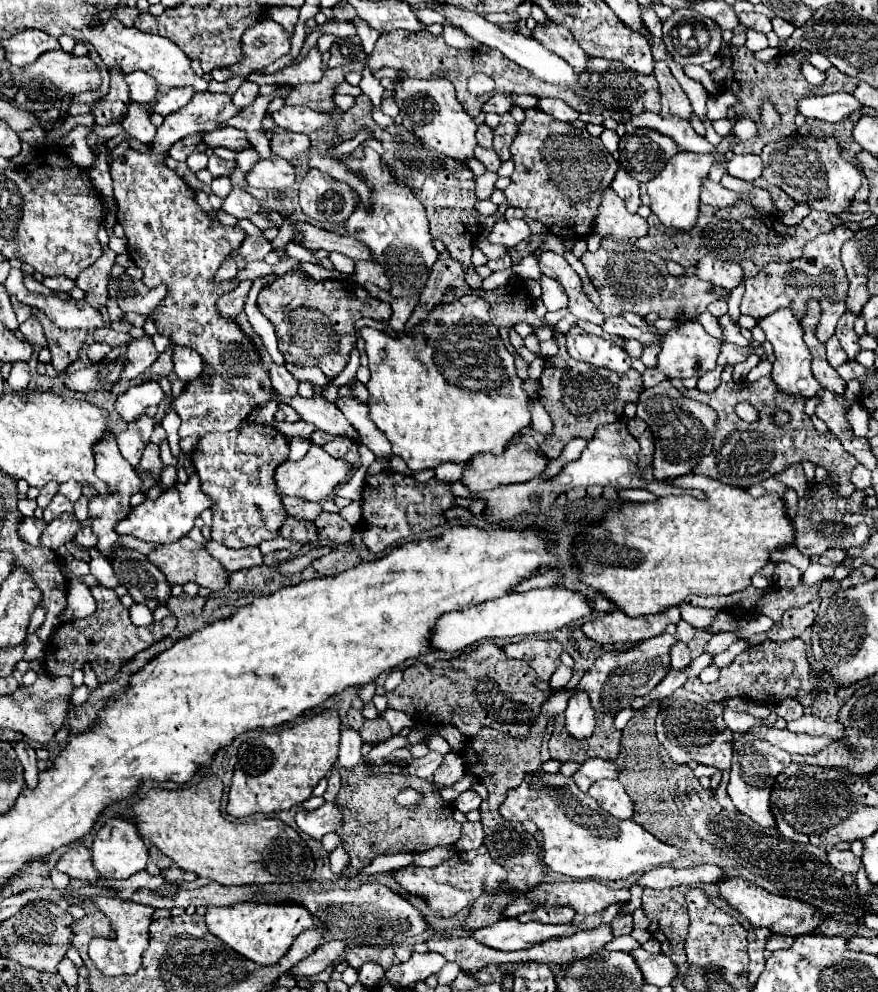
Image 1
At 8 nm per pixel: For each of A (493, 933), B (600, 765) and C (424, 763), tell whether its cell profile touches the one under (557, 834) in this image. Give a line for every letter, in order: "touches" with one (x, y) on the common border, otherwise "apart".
A: apart
B: touches (577, 786)
C: apart

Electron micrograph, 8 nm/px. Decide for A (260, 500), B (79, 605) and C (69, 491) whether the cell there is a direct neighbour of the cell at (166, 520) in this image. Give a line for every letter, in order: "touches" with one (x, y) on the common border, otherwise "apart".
A: touches (204, 491)
B: apart
C: apart

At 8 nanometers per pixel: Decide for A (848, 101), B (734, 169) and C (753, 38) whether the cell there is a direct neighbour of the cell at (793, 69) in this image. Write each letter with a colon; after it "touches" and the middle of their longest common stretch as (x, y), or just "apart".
A: touches (821, 95)
B: touches (748, 153)
C: touches (749, 49)

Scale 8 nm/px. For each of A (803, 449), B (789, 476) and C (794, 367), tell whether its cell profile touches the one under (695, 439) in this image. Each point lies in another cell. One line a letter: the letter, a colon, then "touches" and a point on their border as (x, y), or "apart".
A: touches (708, 406)
B: apart
C: apart

